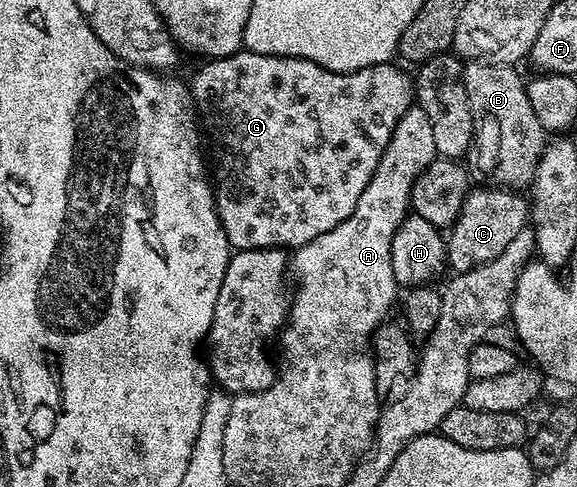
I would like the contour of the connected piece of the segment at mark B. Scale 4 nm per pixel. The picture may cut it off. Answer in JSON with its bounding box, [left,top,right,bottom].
[462,62,548,188]

